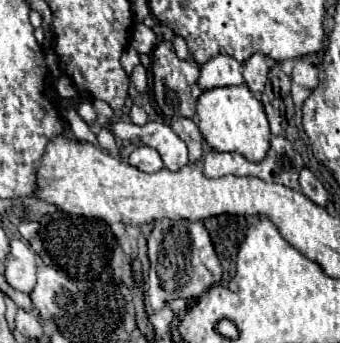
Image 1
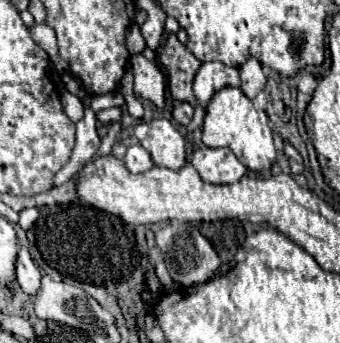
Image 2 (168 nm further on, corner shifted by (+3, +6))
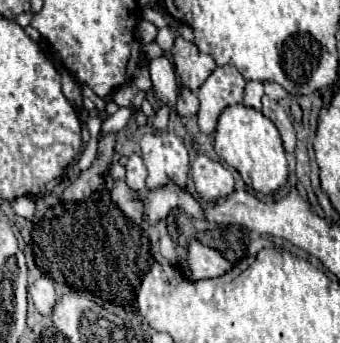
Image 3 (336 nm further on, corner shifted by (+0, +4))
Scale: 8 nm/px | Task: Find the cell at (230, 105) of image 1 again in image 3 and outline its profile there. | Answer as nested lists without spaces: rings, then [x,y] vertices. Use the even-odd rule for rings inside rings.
[[[241,103],[225,107],[219,115],[217,129],[213,133],[213,147],[215,153],[225,159],[227,165],[235,167],[241,173],[241,177],[251,179],[251,183],[247,183],[251,189],[263,195],[275,193],[287,181],[289,171],[279,131],[271,119],[267,119],[261,111],[253,107],[245,107]]]

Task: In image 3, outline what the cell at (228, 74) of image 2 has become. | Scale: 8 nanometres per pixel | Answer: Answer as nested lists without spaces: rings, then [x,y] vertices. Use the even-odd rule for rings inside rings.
[[[219,65],[199,87],[197,97],[201,101],[201,107],[197,113],[197,123],[205,135],[211,135],[215,131],[217,117],[227,105],[241,103],[243,87],[243,75],[239,75],[239,71],[231,65]]]

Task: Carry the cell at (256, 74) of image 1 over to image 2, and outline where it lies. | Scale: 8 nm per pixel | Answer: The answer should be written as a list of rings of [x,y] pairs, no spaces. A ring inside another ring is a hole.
[[[248,59],[242,67],[240,67],[240,79],[242,79],[242,93],[248,99],[254,99],[266,85],[266,75],[262,71],[260,61],[256,59]]]

